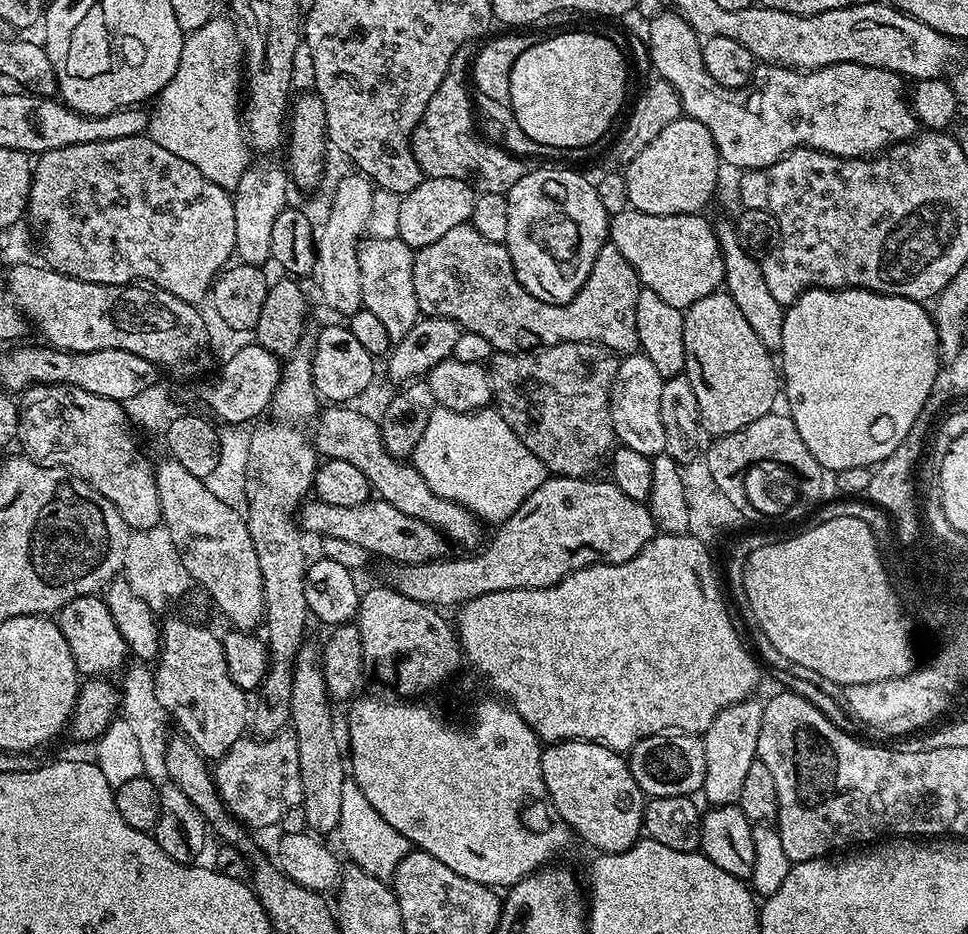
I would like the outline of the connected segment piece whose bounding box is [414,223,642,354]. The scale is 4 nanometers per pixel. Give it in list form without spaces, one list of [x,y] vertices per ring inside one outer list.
[[[471,223],[454,226],[454,230],[442,234],[438,242],[430,242],[430,246],[419,249],[415,257],[414,294],[418,298],[421,313],[424,316],[452,320],[463,331],[482,334],[482,338],[486,338],[486,342],[490,342],[496,352],[523,354],[566,342],[605,344],[617,354],[632,354],[639,349],[634,310],[638,306],[642,285],[634,266],[622,258],[622,250],[618,250],[618,246],[611,242],[605,243],[604,249],[598,254],[592,277],[584,283],[582,290],[578,290],[576,297],[565,304],[543,304],[531,296],[518,282],[507,247],[498,242],[490,242],[490,238],[482,238],[482,234],[478,234]]]

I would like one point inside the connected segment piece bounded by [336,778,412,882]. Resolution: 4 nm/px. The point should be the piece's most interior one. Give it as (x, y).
(375, 846)

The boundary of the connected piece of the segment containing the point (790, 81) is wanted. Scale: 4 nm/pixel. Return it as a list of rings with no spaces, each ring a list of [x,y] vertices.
[[[661,10],[655,17],[647,21],[648,26],[648,56],[652,59],[652,68],[659,79],[670,82],[670,86],[674,86],[674,90],[678,90],[678,98],[680,99],[681,113],[687,119],[702,122],[702,126],[706,126],[706,130],[710,130],[710,138],[714,138],[714,146],[718,150],[721,161],[725,165],[728,164],[732,168],[740,168],[739,170],[747,170],[750,168],[765,168],[774,162],[778,162],[787,152],[792,152],[796,148],[817,148],[820,152],[828,152],[832,156],[844,156],[848,160],[857,158],[867,158],[877,155],[889,148],[897,142],[903,142],[918,132],[918,121],[912,111],[909,97],[906,95],[905,77],[899,76],[897,72],[891,72],[885,68],[867,68],[861,64],[835,64],[834,66],[826,66],[815,70],[801,70],[799,68],[779,68],[776,64],[765,64],[755,69],[754,75],[750,81],[749,90],[737,90],[727,88],[718,82],[714,82],[714,78],[710,78],[710,74],[706,70],[706,66],[702,62],[701,37],[686,23],[682,17],[674,10]]]

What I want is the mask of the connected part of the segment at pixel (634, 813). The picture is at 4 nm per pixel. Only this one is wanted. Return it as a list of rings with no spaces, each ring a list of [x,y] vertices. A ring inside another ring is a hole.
[[[562,740],[552,742],[540,753],[542,762],[542,778],[546,782],[548,797],[558,814],[572,829],[595,851],[600,854],[609,852],[625,852],[641,839],[644,830],[644,806],[646,797],[638,782],[634,782],[634,774],[630,774],[627,759],[621,753],[615,752],[601,744],[591,744],[589,740]]]

